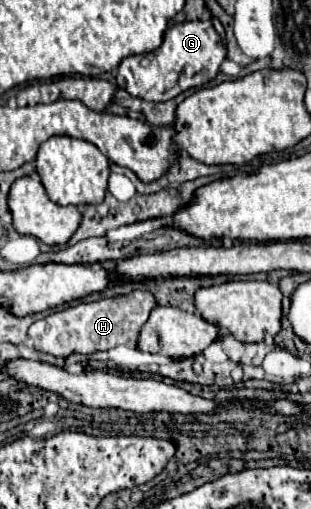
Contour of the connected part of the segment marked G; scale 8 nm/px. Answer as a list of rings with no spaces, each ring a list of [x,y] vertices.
[[[217,17],[207,21],[185,21],[167,29],[159,49],[145,55],[131,55],[119,65],[119,87],[145,101],[169,101],[181,91],[203,87],[215,79],[227,57],[225,29]]]

